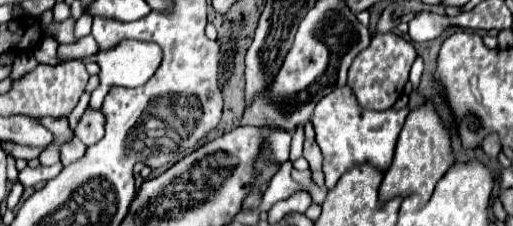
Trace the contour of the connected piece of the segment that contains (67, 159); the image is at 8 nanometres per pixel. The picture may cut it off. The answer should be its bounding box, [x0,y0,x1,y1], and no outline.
[61,137,87,165]

